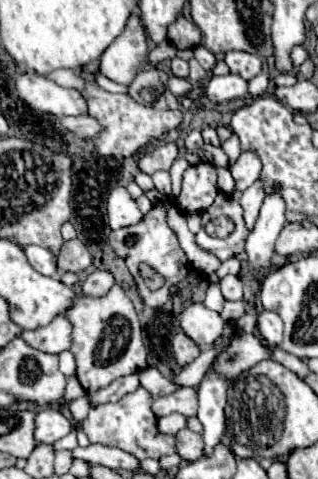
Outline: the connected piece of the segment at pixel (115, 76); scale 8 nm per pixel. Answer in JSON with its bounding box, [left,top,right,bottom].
[99,16,147,86]

